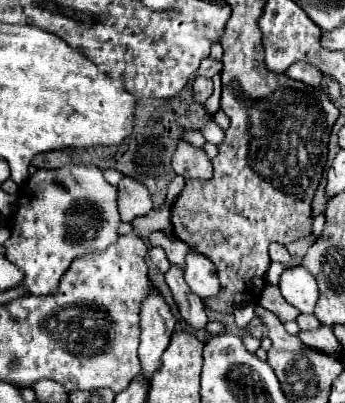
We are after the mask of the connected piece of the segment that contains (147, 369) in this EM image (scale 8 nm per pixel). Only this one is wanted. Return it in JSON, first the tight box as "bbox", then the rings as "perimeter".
{"bbox":[138,289,174,383],"perimeter":[[[156,289],[146,297],[142,305],[142,341],[138,347],[138,359],[142,367],[142,377],[150,383],[150,377],[162,365],[160,357],[170,343],[170,335],[174,333],[174,315],[166,301],[158,295]]]}

